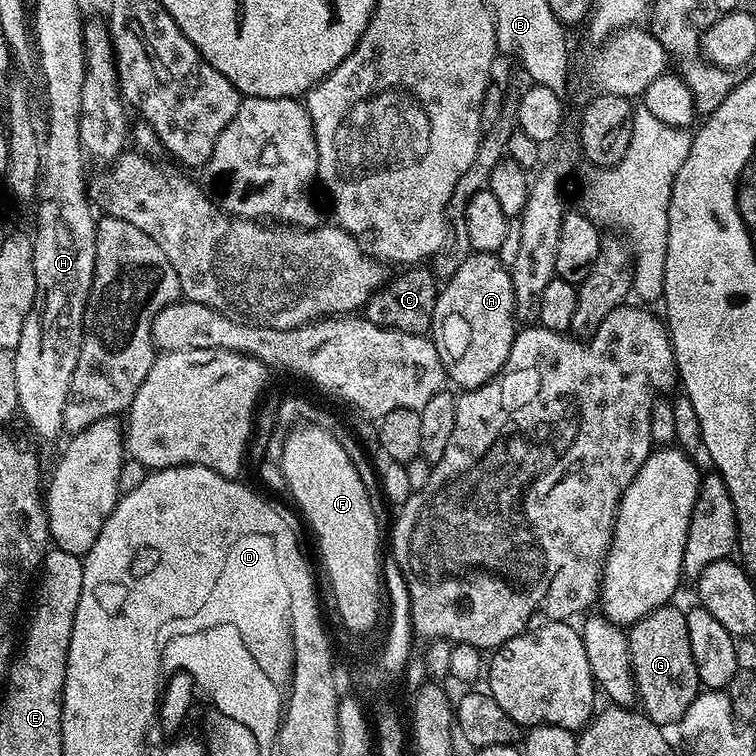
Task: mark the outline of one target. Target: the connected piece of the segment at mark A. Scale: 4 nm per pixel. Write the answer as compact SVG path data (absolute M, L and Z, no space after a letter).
M473 251L462 262L458 272L446 280L436 298L430 339L432 345L438 350L438 358L444 367L445 377L451 383L453 380L460 390L480 388L500 375L504 363L508 361L512 340L518 331L512 273L505 265L504 268L500 265L500 258L499 255L490 252Z

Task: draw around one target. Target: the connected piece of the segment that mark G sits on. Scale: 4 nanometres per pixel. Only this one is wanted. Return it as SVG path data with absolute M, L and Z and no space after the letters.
M672 607L655 608L627 629L639 707L644 715L661 726L676 726L702 691L698 666L694 666L694 650L690 650L688 617L683 607Z

